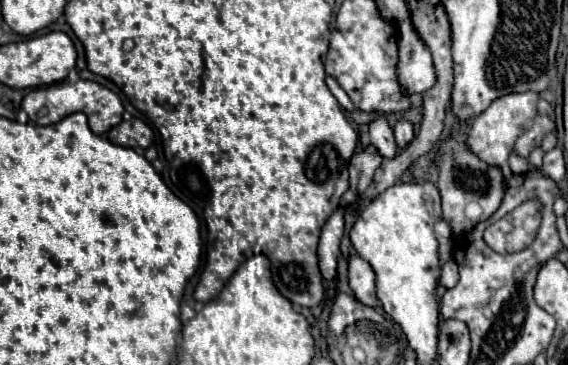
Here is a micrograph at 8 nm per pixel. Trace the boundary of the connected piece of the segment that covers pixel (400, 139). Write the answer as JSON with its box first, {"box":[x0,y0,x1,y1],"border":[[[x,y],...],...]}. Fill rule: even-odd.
{"box":[394,119,414,149],"border":[[[400,119],[396,125],[394,125],[394,141],[398,145],[398,149],[406,149],[414,139],[414,127],[410,121],[406,119]]]}

